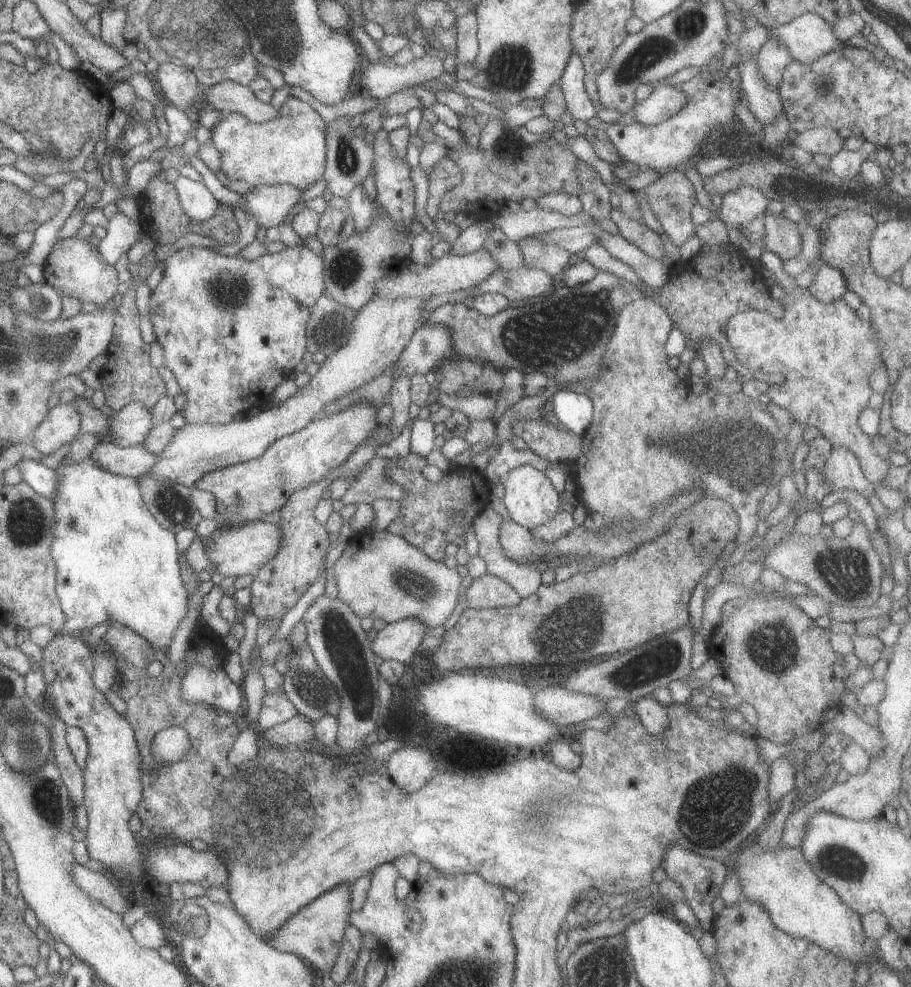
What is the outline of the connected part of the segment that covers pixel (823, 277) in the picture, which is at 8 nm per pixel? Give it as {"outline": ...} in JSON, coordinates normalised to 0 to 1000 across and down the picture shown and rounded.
{"outline":[[[909,268],[899,271],[890,288],[885,294],[897,304],[910,307],[920,304],[929,296],[924,277]]]}

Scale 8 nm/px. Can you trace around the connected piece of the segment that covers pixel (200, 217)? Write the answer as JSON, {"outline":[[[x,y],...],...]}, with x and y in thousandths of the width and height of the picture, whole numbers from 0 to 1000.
{"outline":[[[196,179],[189,185],[201,218],[213,225],[231,223],[239,213],[240,205],[231,197],[222,184]]]}

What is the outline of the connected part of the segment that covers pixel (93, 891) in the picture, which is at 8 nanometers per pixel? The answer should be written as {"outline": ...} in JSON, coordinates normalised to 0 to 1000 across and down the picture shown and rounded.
{"outline":[[[80,873],[77,890],[91,907],[108,915],[112,920],[117,920],[131,928],[139,924],[145,926],[145,918],[139,920],[139,916],[135,916],[131,898],[114,884],[97,881],[91,876]]]}

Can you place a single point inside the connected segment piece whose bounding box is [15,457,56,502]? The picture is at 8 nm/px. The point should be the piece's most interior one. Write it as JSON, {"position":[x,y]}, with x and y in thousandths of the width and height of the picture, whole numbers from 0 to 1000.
{"position":[43,484]}

